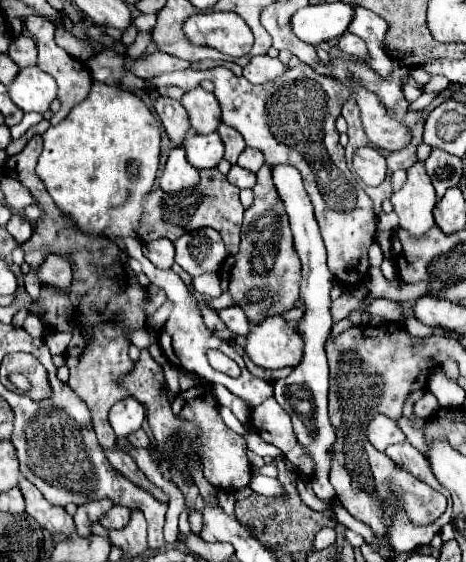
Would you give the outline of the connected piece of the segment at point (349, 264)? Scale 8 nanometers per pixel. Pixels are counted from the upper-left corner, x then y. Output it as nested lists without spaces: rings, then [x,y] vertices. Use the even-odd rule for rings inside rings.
[[[300,62],[296,68],[288,68],[282,78],[260,86],[250,84],[244,76],[236,76],[222,66],[206,71],[188,68],[168,72],[144,82],[148,88],[170,85],[187,92],[198,86],[202,80],[211,80],[221,108],[222,122],[236,128],[244,136],[246,146],[258,148],[264,154],[266,164],[270,166],[294,164],[300,170],[304,178],[304,188],[314,206],[314,216],[318,220],[322,240],[328,250],[330,272],[344,286],[362,282],[368,274],[368,248],[372,246],[376,236],[376,214],[370,198],[366,196],[362,186],[358,186],[358,180],[354,180],[350,176],[350,170],[346,170],[344,150],[338,144],[336,118],[340,116],[342,102],[346,102],[346,98],[353,99],[359,105],[361,121],[369,140],[390,152],[406,148],[412,140],[412,130],[398,118],[388,114],[380,98],[358,86],[356,78],[346,78],[346,82],[338,82],[338,78],[322,76],[304,62]]]

